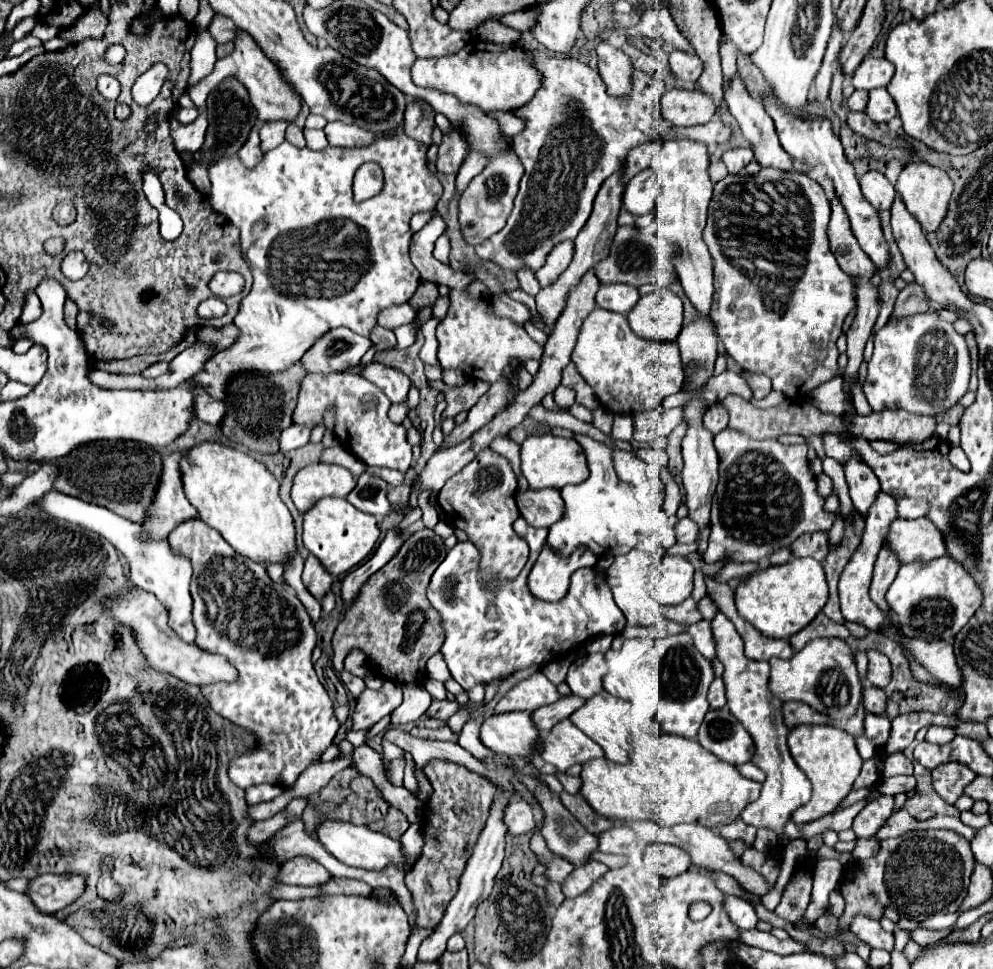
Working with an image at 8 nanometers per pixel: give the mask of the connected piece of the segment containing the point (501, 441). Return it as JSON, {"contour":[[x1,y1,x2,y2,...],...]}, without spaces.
{"contour":[[498,437,498,441,494,441,490,447,496,449,498,453,506,455,506,459,510,461,514,473,516,473,518,477,522,475,522,473,520,473,520,445,518,445,518,443,510,441,508,437]]}

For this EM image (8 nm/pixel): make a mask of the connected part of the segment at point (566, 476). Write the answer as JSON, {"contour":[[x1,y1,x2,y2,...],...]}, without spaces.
{"contour":[[534,435,522,443,522,473,530,483,530,489,554,487,562,489,564,485,576,485,588,479,586,455,578,441,554,437,554,435]]}

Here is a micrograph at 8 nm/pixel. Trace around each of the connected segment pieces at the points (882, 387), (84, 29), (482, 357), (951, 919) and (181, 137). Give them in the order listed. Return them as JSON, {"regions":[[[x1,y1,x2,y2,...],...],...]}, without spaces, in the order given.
{"regions":[[[920,313,912,317,902,317,890,321,874,337,874,353,868,361,868,375,864,383,864,393,874,411,884,409,904,409,920,415,938,415,942,409,950,409,968,391,970,381,970,353,964,335,956,333,950,321,942,321,936,313]],[[92,7,80,23,76,23,76,27,66,29,64,33,60,33,60,39,74,43,74,39,86,39,86,37,102,37,104,29,106,29,106,17,98,7]],[[436,215,422,231,414,233,412,245,410,245,410,257,416,269,420,271,424,281,444,283,450,287,450,309,444,321,436,329,438,337,438,361,442,361,442,369,460,369,466,377,472,379,484,379,488,383,494,383,500,379,502,369,510,363,510,359,522,357,522,359,538,359,542,357,542,347,524,331,522,325,514,323,508,317,498,317,492,311,490,299,472,299,468,295,468,285,474,281,470,273,456,273,452,267,442,265,434,259,434,243,436,239,446,231,446,223,440,215]],[[938,913,936,917,932,917,932,919,926,919,924,923,922,923,922,927,930,927,930,929,946,929,946,927,952,927,954,923,956,923,956,919,958,919,958,915,954,913,950,913,950,915,944,915,944,913]],[[200,113,200,117,190,123,190,125,184,125,176,131,176,119,172,115,170,119,170,131,172,131,172,139,174,139,174,145,178,151,198,151,204,143,204,135,206,135,206,129,208,129,208,117,206,113]]]}

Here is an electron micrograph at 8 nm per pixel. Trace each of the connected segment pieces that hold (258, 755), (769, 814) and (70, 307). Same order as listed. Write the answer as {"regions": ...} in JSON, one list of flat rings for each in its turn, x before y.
{"regions":[[[190,519,184,525,176,527,168,537,168,543,174,553,184,555,192,563,192,599,194,599,194,627,196,641,200,649,208,653,224,655,238,671,238,679,232,683,212,683,202,687,200,693,208,701,210,709,220,717,232,721,234,725,250,731,256,737,256,747,240,757,232,759,228,765,228,777,238,787,252,787,258,783,272,783,280,787,292,787,298,775,308,767,318,763,318,757,332,745,332,739,340,727,334,717,332,701,322,687,314,665,312,665,312,649,316,645,316,631,312,621,300,603,300,599,292,593,292,589,274,583,264,565,256,563,248,557,236,553,222,535,208,527,202,519]],[[718,613,712,621,712,633,716,639,716,655,724,663,724,685,726,685,726,699,730,713,744,725,744,729,752,735,756,753,752,763,756,763,764,773,766,781,762,785,762,793,756,801,752,801,744,811,742,819,754,827,772,829,778,837,784,833,784,825,790,821,792,813,806,805,812,797,812,783,804,775,804,771,794,763,786,735,788,727,782,717,782,701,776,699,768,689,770,679,770,665,766,661,750,661,744,655,744,641,740,639,732,621,726,619,724,613]],[[68,299,66,305,64,305,64,317,66,317,68,327,72,327,72,329,76,329,76,315,78,315,78,307,76,307,74,301]]]}

